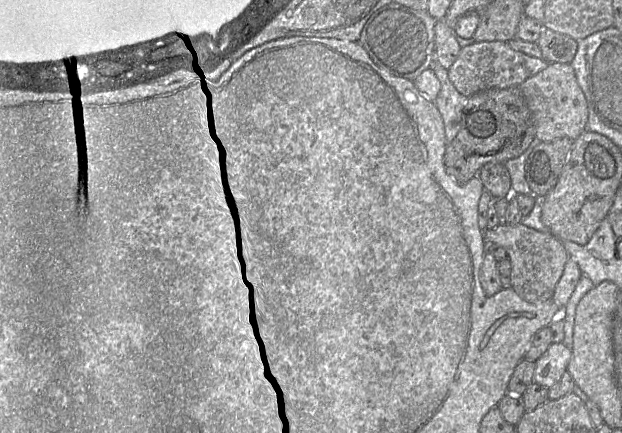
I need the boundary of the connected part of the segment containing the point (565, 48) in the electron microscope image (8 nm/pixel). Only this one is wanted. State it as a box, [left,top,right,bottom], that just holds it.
[537,27,578,64]

